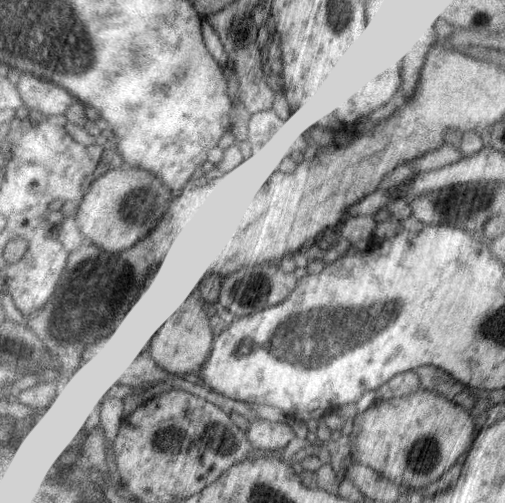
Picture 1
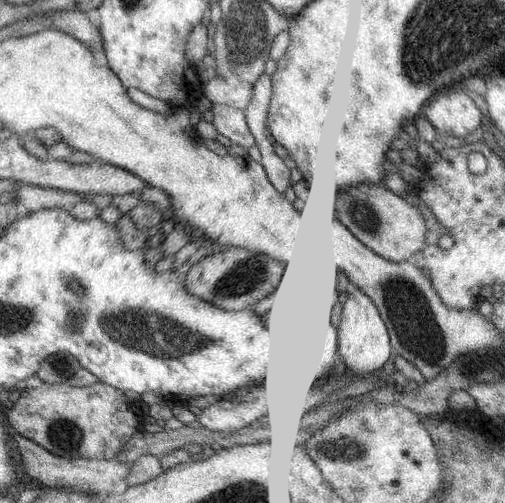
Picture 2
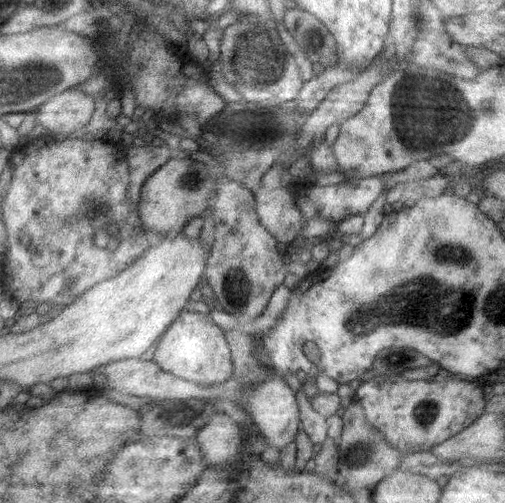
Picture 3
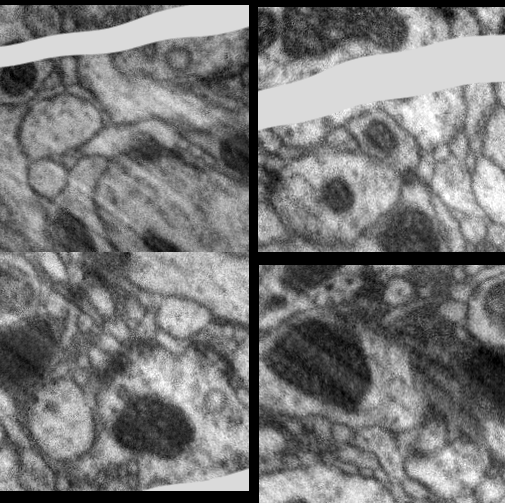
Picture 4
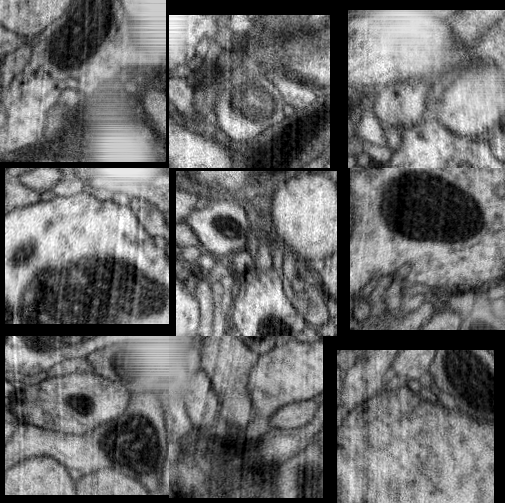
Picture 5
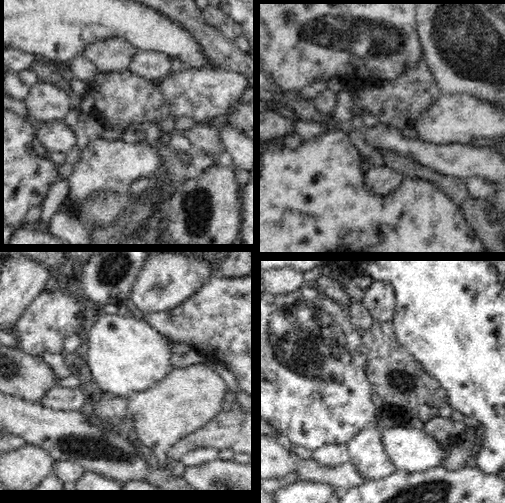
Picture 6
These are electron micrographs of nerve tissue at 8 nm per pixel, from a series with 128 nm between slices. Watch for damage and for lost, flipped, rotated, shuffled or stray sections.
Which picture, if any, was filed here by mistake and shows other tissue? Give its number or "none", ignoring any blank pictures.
6

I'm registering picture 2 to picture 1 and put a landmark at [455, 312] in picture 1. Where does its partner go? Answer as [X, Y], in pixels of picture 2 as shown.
[41, 309]

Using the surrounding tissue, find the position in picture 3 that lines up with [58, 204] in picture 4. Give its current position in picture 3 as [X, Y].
[197, 451]

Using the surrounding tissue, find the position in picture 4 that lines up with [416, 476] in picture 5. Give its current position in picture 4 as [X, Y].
[173, 223]

